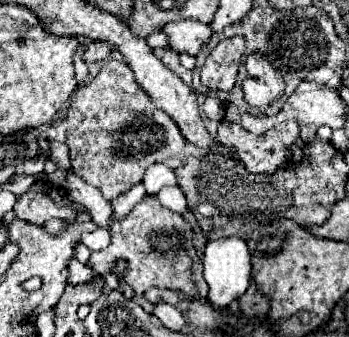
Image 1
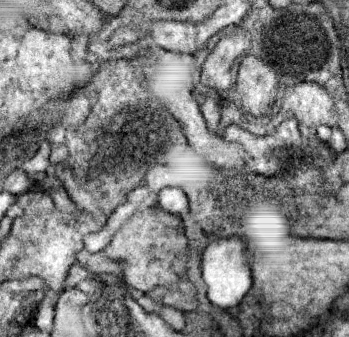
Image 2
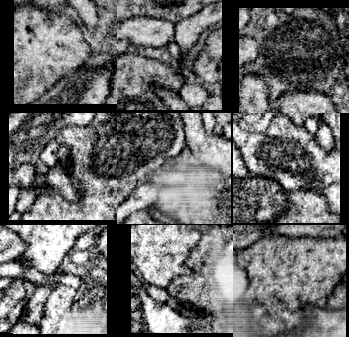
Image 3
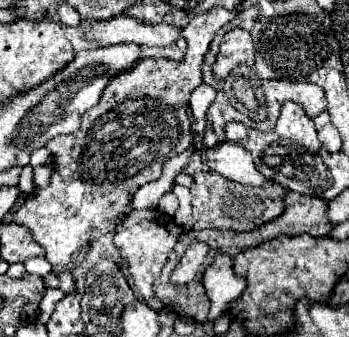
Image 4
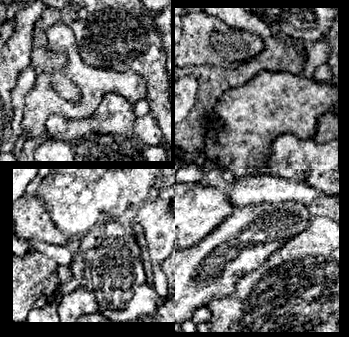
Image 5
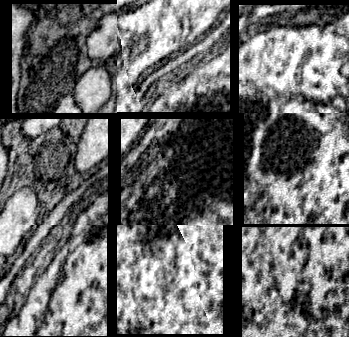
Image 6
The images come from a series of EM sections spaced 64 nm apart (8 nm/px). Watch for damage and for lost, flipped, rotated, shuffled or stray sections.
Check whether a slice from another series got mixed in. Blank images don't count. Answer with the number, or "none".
6

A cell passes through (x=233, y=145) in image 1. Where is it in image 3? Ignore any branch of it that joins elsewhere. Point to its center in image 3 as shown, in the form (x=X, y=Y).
(x=288, y=154)

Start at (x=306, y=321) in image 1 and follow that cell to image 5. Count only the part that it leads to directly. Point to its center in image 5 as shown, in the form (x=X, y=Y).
(x=273, y=104)

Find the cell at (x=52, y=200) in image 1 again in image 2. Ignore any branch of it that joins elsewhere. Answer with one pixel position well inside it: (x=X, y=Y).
(x=38, y=200)

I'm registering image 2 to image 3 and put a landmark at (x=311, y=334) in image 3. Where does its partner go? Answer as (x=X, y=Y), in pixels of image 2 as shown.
(x=314, y=335)

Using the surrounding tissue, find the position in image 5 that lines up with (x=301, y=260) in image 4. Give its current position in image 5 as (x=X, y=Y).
(x=289, y=99)

